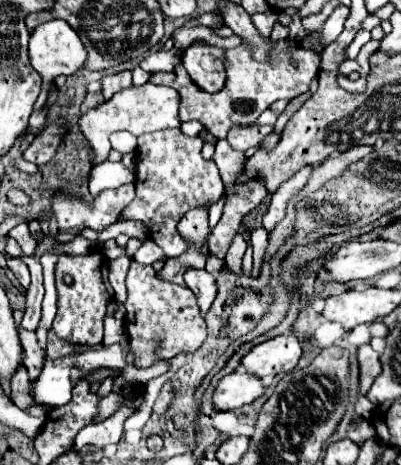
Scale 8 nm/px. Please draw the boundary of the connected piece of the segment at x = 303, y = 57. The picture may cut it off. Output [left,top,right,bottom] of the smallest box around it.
[150,40,320,138]

